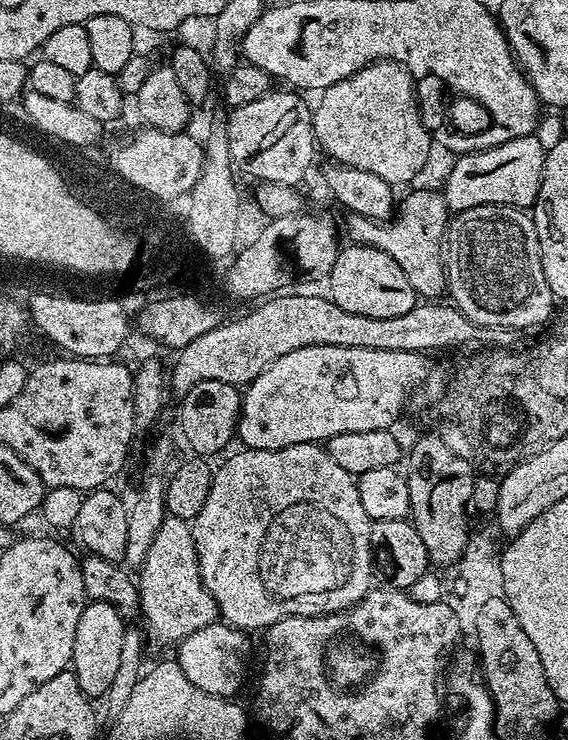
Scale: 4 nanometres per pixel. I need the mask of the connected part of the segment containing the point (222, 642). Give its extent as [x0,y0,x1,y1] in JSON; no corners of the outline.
[174,622,248,698]

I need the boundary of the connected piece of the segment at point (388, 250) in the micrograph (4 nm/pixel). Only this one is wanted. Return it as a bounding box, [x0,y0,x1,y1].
[348,188,450,298]

